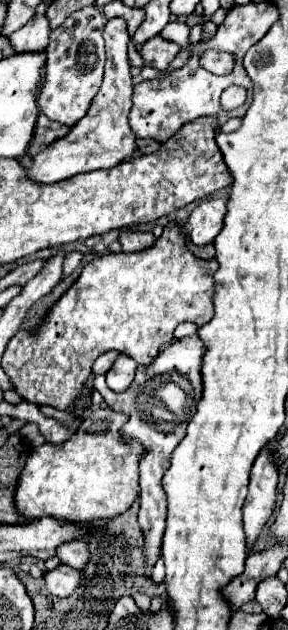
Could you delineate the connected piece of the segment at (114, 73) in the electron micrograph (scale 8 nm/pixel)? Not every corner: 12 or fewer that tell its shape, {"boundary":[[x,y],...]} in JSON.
{"boundary":[[123,18],[107,20],[89,112],[29,164],[41,184],[113,168],[137,150]]}

